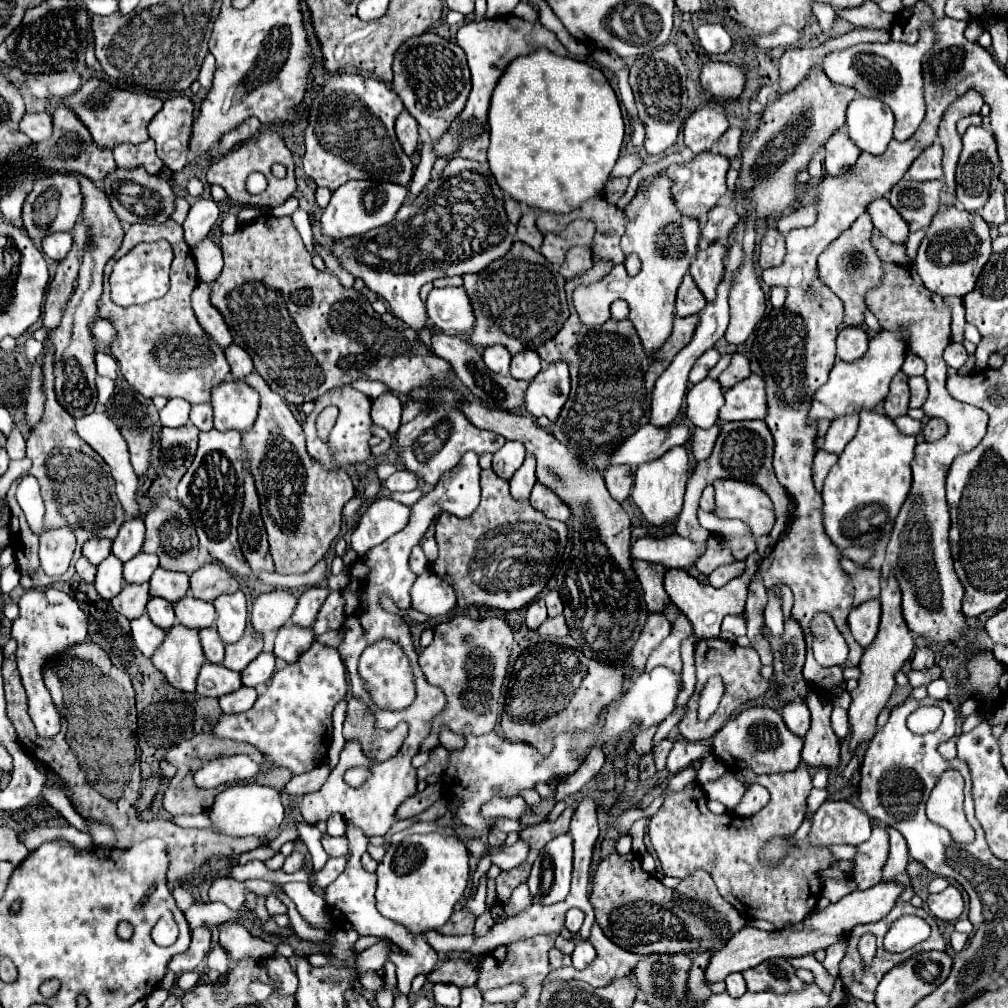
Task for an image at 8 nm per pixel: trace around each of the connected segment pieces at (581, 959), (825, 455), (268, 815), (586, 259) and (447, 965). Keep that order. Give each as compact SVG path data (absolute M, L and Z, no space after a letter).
M580 940L572 952L572 966L582 970L596 958L596 950L588 940Z
M818 450L818 452L816 452L812 472L814 472L814 486L816 486L816 490L818 490L818 492L822 490L824 478L826 478L828 470L836 464L836 460L838 460L838 456L836 456L834 452L822 452L822 450Z
M234 784L216 796L214 806L210 808L212 828L228 836L266 836L270 830L276 830L284 820L284 806L280 792L262 784Z
M570 248L564 256L564 262L560 266L560 274L568 280L568 278L574 278L574 276L580 276L582 272L586 272L588 268L592 266L592 256L586 248Z
M444 960L440 966L428 974L430 982L442 982L442 984L454 984L458 988L474 986L476 984L476 968L462 960Z

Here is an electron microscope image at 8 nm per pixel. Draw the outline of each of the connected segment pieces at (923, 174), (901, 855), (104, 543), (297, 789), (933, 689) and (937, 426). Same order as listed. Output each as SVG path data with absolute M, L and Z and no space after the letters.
M934 142L932 146L928 146L908 168L906 178L910 180L934 180L934 178L942 178L942 144Z
M888 828L888 834L890 834L890 854L882 868L882 880L894 880L898 874L906 870L906 864L910 860L904 836L894 828Z
M90 538L90 540L82 546L82 554L84 554L94 566L98 566L98 564L110 554L110 544L112 544L112 540L108 540L108 538Z
M328 757L324 761L324 764L320 764L312 772L306 772L302 776L292 776L292 780L284 786L284 792L290 796L304 796L308 792L320 790L324 786L324 780L328 780L328 776L330 776Z
M938 678L938 680L934 680L934 682L928 684L928 696L930 698L936 698L936 700L946 698L948 692L950 692L950 688L948 688L948 682L944 678Z
M930 418L927 424L922 429L922 433L927 442L938 440L947 432L946 423L939 418Z

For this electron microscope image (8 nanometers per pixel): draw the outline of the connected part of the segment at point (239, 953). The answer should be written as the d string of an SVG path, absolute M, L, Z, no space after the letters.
M240 921L223 924L219 930L220 946L234 962L246 960L246 958L268 958L276 952L276 946L272 942L254 938Z

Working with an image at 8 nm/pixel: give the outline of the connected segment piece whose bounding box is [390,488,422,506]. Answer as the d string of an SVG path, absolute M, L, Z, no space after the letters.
M418 488L412 490L412 492L394 492L394 494L390 494L392 500L396 500L400 504L408 504L408 506L412 506L420 496L422 496L422 492Z

